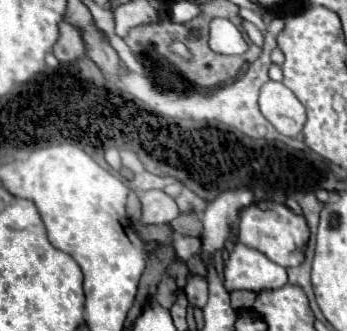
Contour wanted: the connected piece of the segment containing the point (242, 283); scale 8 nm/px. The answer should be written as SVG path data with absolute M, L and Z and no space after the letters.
M235 242L229 258L223 266L223 284L227 292L233 290L267 290L287 284L287 272L283 266L271 262L263 252Z

